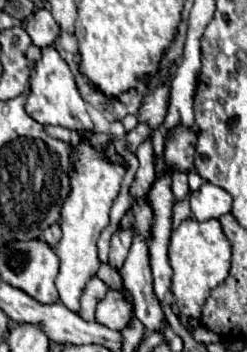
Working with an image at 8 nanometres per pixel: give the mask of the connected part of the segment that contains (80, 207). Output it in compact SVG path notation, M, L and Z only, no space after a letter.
M79 131L81 141L79 145L73 145L71 151L71 171L69 171L69 185L71 191L67 199L61 205L61 231L63 237L55 245L55 253L61 259L61 269L55 279L61 303L71 309L79 311L79 297L83 293L85 283L97 273L99 269L99 257L97 257L97 239L101 231L109 225L109 211L113 201L117 199L121 191L121 181L127 173L127 163L113 163L109 159L107 147L95 147L87 143L87 139L93 135L91 131Z

